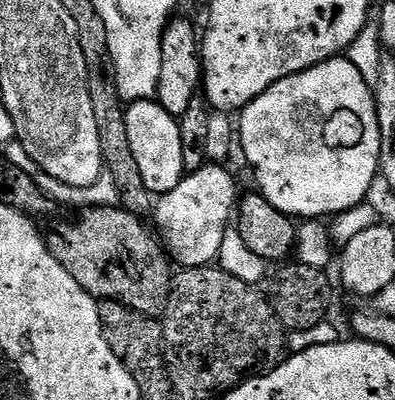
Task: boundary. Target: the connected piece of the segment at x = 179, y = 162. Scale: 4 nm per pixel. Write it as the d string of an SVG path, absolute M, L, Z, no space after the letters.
M156 99L147 101L132 101L126 108L126 145L130 148L130 157L134 160L134 165L138 168L138 177L142 180L142 185L146 189L151 189L154 195L161 195L172 191L182 182L187 170L184 167L184 147L180 147L180 127L179 118L173 117Z

